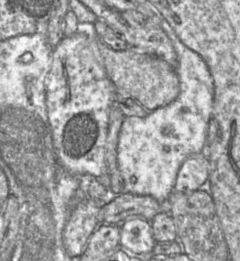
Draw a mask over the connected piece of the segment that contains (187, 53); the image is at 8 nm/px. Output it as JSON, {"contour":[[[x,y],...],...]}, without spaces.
{"contour":[[[165,18],[160,25],[177,54],[180,93],[170,104],[149,111],[145,117],[124,118],[117,145],[117,168],[124,179],[124,193],[152,196],[165,208],[182,163],[190,155],[205,151],[208,124],[212,118],[214,81],[203,58],[180,40]]]}

